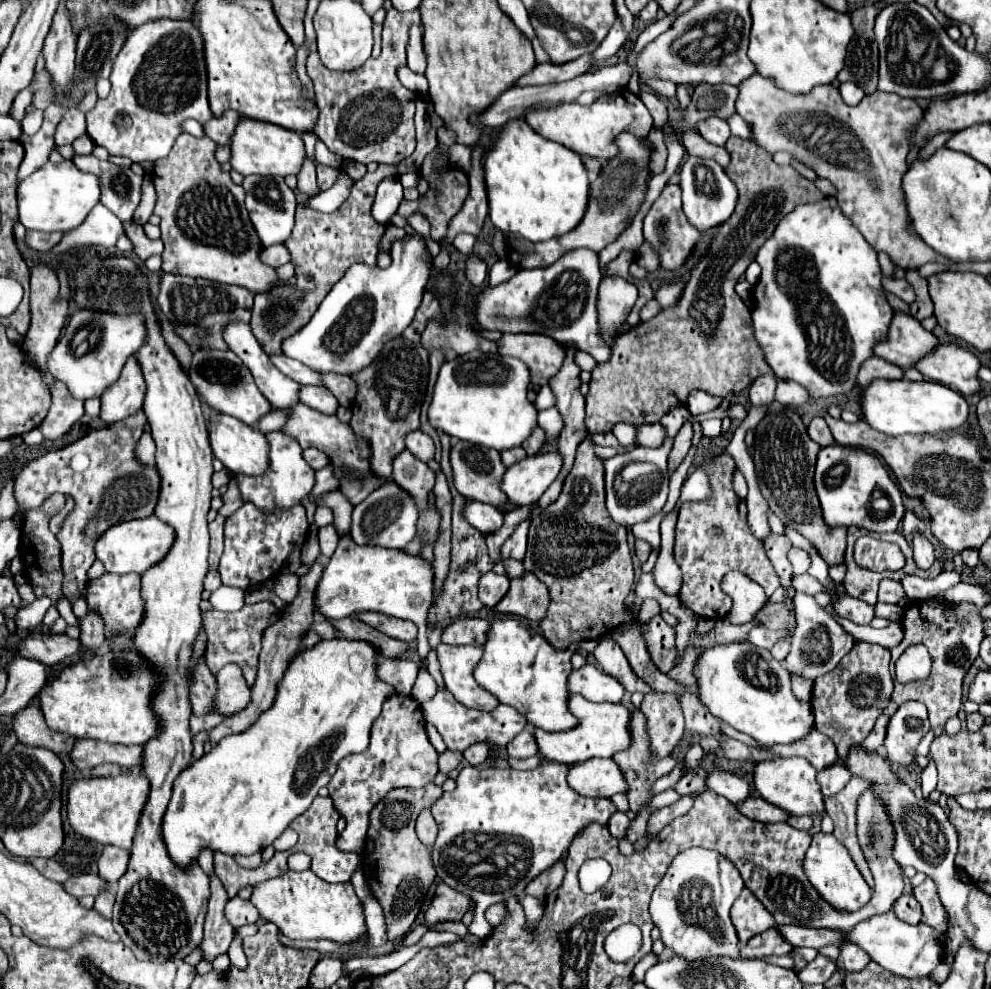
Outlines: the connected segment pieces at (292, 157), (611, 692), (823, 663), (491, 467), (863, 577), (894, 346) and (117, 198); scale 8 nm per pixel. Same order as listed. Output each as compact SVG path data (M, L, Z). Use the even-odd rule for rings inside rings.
M241 118L235 134L231 138L231 166L243 176L261 174L261 176L297 176L305 160L303 140L297 132L279 128L275 124Z
M593 664L571 672L569 690L573 694L581 694L591 702L621 702L625 696L623 684Z
M795 592L793 606L795 606L795 614L797 614L797 628L793 630L793 644L791 644L791 652L785 660L785 668L791 674L801 674L801 676L813 680L819 674L831 672L841 662L841 658L851 650L851 646L855 646L855 638L851 634L847 634L843 630L843 626L831 614L827 614L823 608L819 608L819 604L815 602L813 596Z
M457 442L451 448L451 466L453 466L455 488L465 498L479 500L479 502L485 502L485 504L493 504L493 506L499 506L499 508L507 502L505 494L499 490L499 482L505 474L505 466L503 466L497 450L487 450L485 446L475 446L475 444L469 444L469 442Z
M851 526L849 528L849 544L847 544L847 552L845 552L845 564L847 564L847 576L843 580L843 586L845 586L845 592L849 596L855 596L859 600L865 600L869 605L875 605L877 603L879 582L887 576L887 574L879 574L879 572L871 572L871 570L865 570L861 566L855 564L853 560L853 544L859 536L863 534L869 534L867 530L863 528L857 528L857 526Z
M897 312L891 322L887 342L875 346L875 356L907 370L939 346L937 336L927 332L913 316Z
M93 154L75 156L73 164L79 170L91 172L99 178L103 206L107 206L121 222L133 218L133 212L141 200L141 176L133 174L131 168L115 166L107 160L97 160Z

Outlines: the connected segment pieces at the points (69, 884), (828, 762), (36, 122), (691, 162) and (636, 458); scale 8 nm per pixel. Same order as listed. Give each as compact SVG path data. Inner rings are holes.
M81 874L81 876L73 876L67 882L63 882L63 888L67 894L81 898L81 896L97 896L103 888L107 886L107 882L103 882L97 874Z
M811 730L811 734L807 738L801 738L799 742L793 742L787 746L773 746L769 752L775 756L785 756L785 758L803 756L813 764L815 770L825 770L833 766L839 758L833 740L817 730Z
M35 110L35 112L27 114L27 116L23 118L23 122L21 122L23 132L25 132L25 134L35 134L35 132L41 128L41 122L43 122L43 112L41 112L41 110Z
M689 156L687 162L683 164L681 172L681 188L683 188L683 212L687 216L687 220L699 230L699 232L707 232L719 224L723 224L735 210L735 204L737 204L737 188L735 184L731 182L731 178L725 174L725 170L713 162L713 160L701 160L701 158L695 158L695 156ZM699 166L705 166L709 170L709 180L713 180L713 186L709 190L705 190L705 186L699 186L697 184L697 176L695 176L695 170Z
M667 438L661 448L641 448L637 446L637 450L625 452L625 454L617 454L613 458L603 460L603 468L605 468L605 494L607 494L607 510L611 514L611 518L623 526L633 526L637 522L645 522L649 518L653 518L655 514L659 514L667 502L667 494L669 494L669 474L668 456L673 447L673 438ZM629 462L651 462L657 466L655 474L649 474L645 478L639 478L637 482L623 482L621 480L621 470L623 466L627 466Z

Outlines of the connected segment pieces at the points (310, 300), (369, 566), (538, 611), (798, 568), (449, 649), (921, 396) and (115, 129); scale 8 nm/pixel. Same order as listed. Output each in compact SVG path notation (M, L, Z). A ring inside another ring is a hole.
M387 164L379 166L375 174L365 174L361 180L353 184L349 198L333 214L323 214L301 206L297 208L295 228L291 236L285 240L285 246L291 252L291 262L295 264L297 284L295 286L279 284L267 294L255 294L251 330L267 354L279 354L281 340L295 334L311 320L321 300L327 296L331 286L339 278L343 278L343 274L351 264L355 262L365 262L369 266L377 264L379 252L377 242L381 240L385 226L373 220L371 206L375 200L377 184L385 176L391 176L391 166Z
M351 536L339 540L335 554L329 558L329 564L323 570L323 576L315 590L315 612L325 620L351 618L361 612L381 612L397 618L411 618L419 626L419 634L427 632L427 614L433 602L433 568L421 556L409 556L401 550L387 550L379 546L355 546Z
M525 572L521 578L511 580L509 594L503 596L503 600L497 606L493 606L491 612L515 614L539 622L543 620L547 606L549 606L547 586L543 586L543 582L539 582L531 572Z
M791 548L789 550L789 560L793 564L793 574L805 574L809 564L811 564L809 556L803 550L799 550L799 548Z
M439 644L437 656L441 664L441 672L445 678L447 690L467 708L473 710L495 710L499 700L481 688L473 678L473 668L479 664L483 656L483 648L479 646L449 646Z
M875 380L865 388L861 396L863 416L867 424L889 436L901 434L939 434L947 430L957 430L965 424L969 416L967 400L951 390L949 386L937 382L909 382L909 380Z
M155 20L155 22L147 22L143 26L137 26L131 36L127 38L127 42L123 44L115 64L113 64L113 72L111 72L111 92L105 100L99 100L97 106L87 114L87 134L91 136L91 140L97 144L97 146L103 146L109 154L113 156L127 156L131 158L133 162L155 162L163 156L169 154L175 138L181 134L181 124L189 118L195 118L197 122L205 124L207 120L213 118L213 112L209 110L209 102L207 102L207 68L205 68L205 56L203 56L203 36L201 32L197 30L197 26L191 22L191 20Z

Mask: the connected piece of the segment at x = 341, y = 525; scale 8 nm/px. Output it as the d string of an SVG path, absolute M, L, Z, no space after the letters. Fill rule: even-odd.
M337 490L329 492L323 500L317 502L317 506L329 506L335 512L335 530L339 534L339 538L343 534L349 534L349 526L351 526L351 510L353 506L347 502L347 498L343 498L343 494L339 494Z

